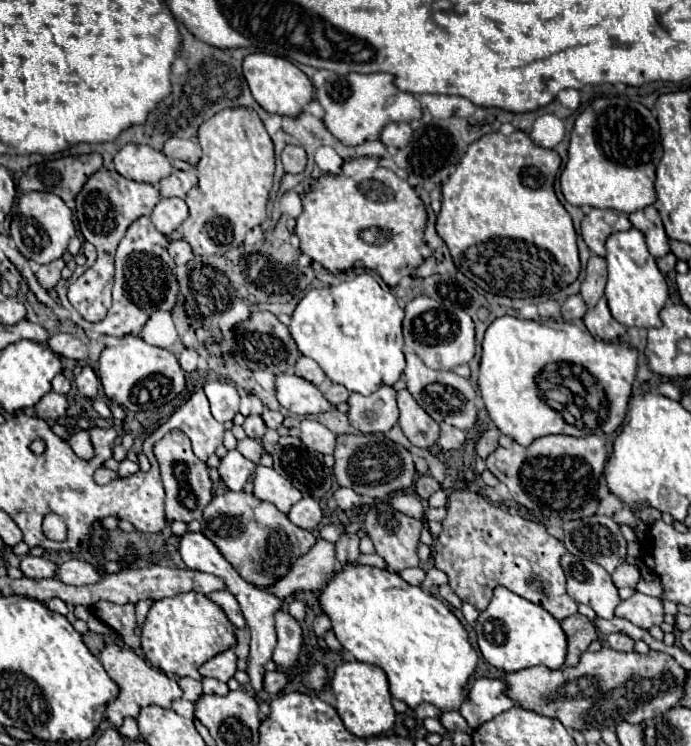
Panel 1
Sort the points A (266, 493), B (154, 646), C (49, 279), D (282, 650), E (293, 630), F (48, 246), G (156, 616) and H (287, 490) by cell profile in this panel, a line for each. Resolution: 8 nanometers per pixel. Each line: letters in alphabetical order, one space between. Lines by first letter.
A H
B G
C
D E
F

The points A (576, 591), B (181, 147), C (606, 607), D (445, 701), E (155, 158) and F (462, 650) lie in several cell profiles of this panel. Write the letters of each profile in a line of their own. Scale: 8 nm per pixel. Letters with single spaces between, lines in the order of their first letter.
A C
B
D F
E

